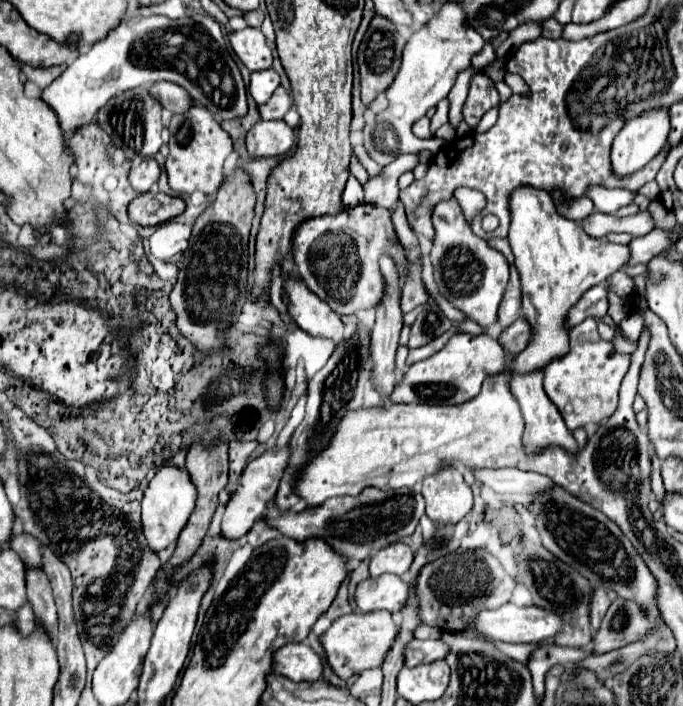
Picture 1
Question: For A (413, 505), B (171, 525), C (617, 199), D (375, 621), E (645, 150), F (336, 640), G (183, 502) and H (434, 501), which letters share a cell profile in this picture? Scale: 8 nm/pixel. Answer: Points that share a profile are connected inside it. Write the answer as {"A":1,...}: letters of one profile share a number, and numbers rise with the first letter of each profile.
{"A":1,"B":2,"C":3,"D":4,"E":5,"F":4,"G":2,"H":6}

